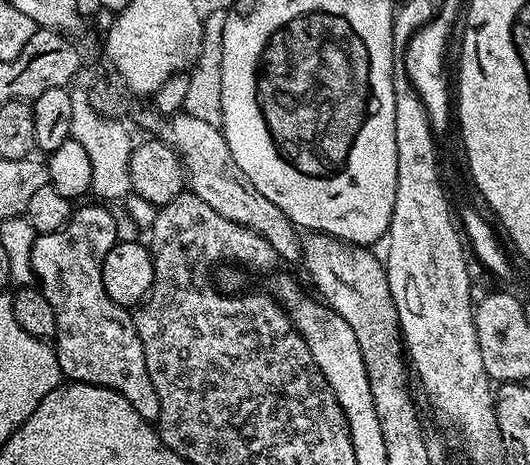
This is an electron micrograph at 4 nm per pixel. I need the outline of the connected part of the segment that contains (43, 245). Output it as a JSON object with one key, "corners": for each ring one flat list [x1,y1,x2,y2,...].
{"corners":[[77,206,62,229,45,235,37,234,30,253,32,271,46,301,50,301,50,305,56,310,54,346,61,376,74,383,97,383,114,389,122,393,122,397,126,397,126,401,130,401,134,409,138,409,143,419,156,421,160,417,158,393,150,381,150,373,146,373,146,357,133,312,110,301,110,293,106,293,106,285,102,285,102,261,106,261,106,253,110,253,110,249,118,241,118,235,115,217,104,208,107,206,98,206,102,207]]}

